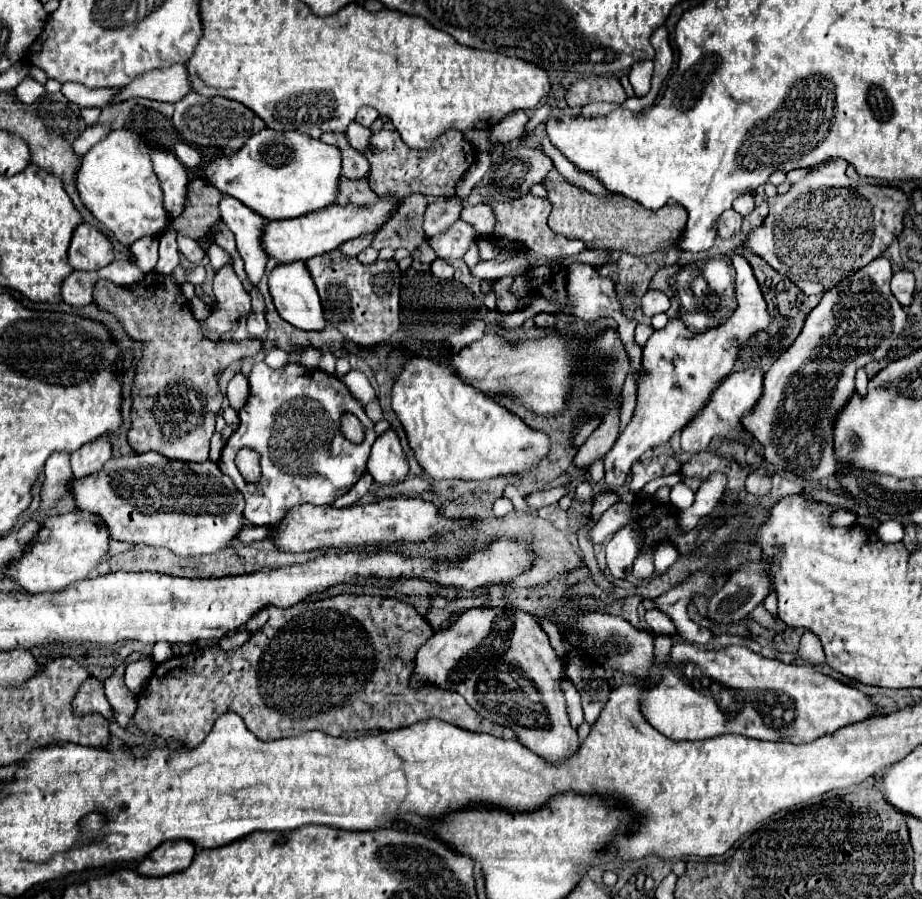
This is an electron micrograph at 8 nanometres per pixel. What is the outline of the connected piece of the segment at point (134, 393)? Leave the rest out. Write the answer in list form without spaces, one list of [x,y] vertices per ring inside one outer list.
[[[157,271],[127,287],[99,279],[93,285],[93,303],[113,313],[125,325],[125,333],[143,345],[143,357],[131,383],[131,427],[127,429],[127,439],[133,451],[157,451],[167,459],[195,463],[207,461],[215,417],[223,403],[215,375],[231,361],[259,353],[263,349],[261,341],[213,343],[205,339],[181,293],[181,285],[171,275]]]

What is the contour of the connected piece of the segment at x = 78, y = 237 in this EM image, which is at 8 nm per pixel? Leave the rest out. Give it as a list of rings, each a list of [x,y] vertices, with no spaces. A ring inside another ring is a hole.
[[[79,223],[69,245],[69,263],[73,269],[97,271],[113,261],[109,237],[95,225]]]

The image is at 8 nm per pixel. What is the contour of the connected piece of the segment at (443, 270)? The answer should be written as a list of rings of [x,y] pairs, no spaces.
[[[435,259],[431,263],[431,273],[437,277],[437,279],[451,279],[453,277],[453,267],[443,261],[443,259]]]

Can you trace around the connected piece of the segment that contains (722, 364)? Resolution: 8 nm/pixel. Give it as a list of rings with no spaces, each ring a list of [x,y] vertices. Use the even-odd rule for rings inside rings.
[[[733,257],[737,271],[737,311],[717,329],[705,333],[691,333],[681,319],[673,319],[661,331],[655,331],[643,347],[643,375],[637,383],[635,413],[625,431],[615,441],[613,449],[605,455],[605,481],[611,491],[617,491],[625,483],[631,465],[651,447],[663,445],[675,431],[681,431],[693,415],[697,415],[709,401],[711,393],[719,387],[721,379],[729,375],[737,359],[739,341],[747,341],[759,329],[769,325],[769,311],[753,275],[749,263],[741,257]]]

